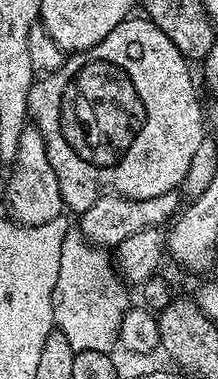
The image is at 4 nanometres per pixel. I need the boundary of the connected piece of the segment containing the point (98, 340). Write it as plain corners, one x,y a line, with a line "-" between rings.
69,229
66,233
66,241
62,241
62,261
58,261
58,285
54,285
54,293
52,294
52,321
55,330
60,331
65,335
65,339
70,343
70,349
78,351
93,351
94,353
109,353
113,350
112,346
116,347
120,337
120,326
123,323
123,317
130,308
128,302
129,288
123,278
118,274
117,268
114,266
114,259
105,248
96,246
88,242
79,230

